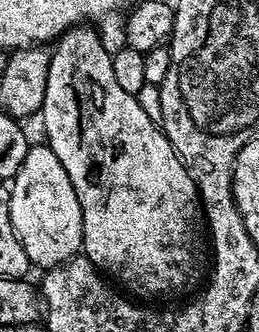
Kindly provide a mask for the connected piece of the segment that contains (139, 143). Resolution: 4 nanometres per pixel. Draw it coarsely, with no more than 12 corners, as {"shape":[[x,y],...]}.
{"shape":[[56,38],[39,114],[84,256],[138,298],[207,277],[201,197],[115,83]]}

